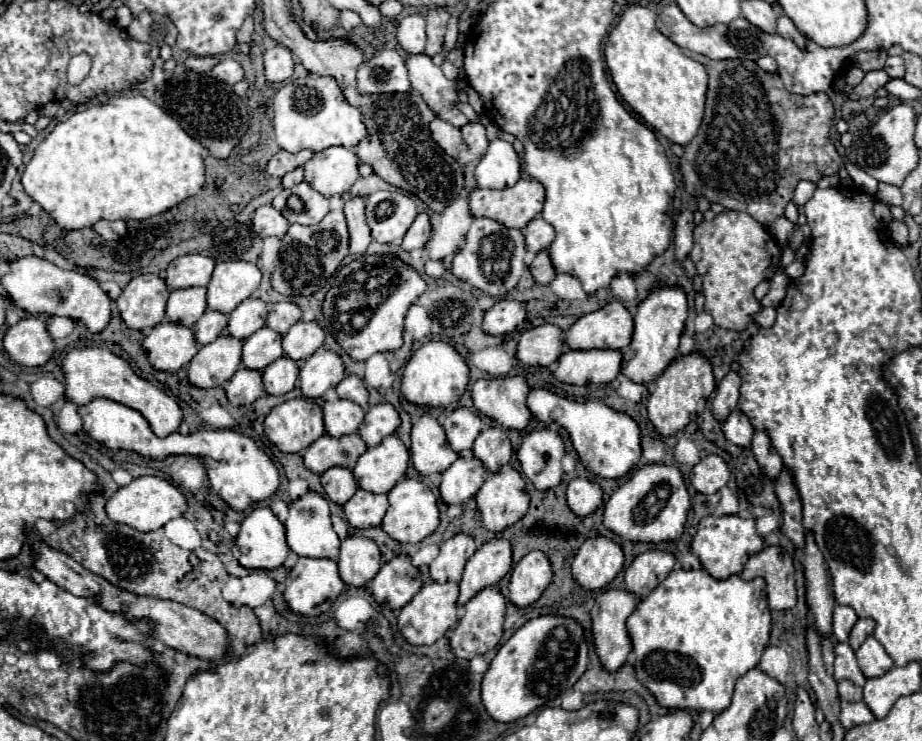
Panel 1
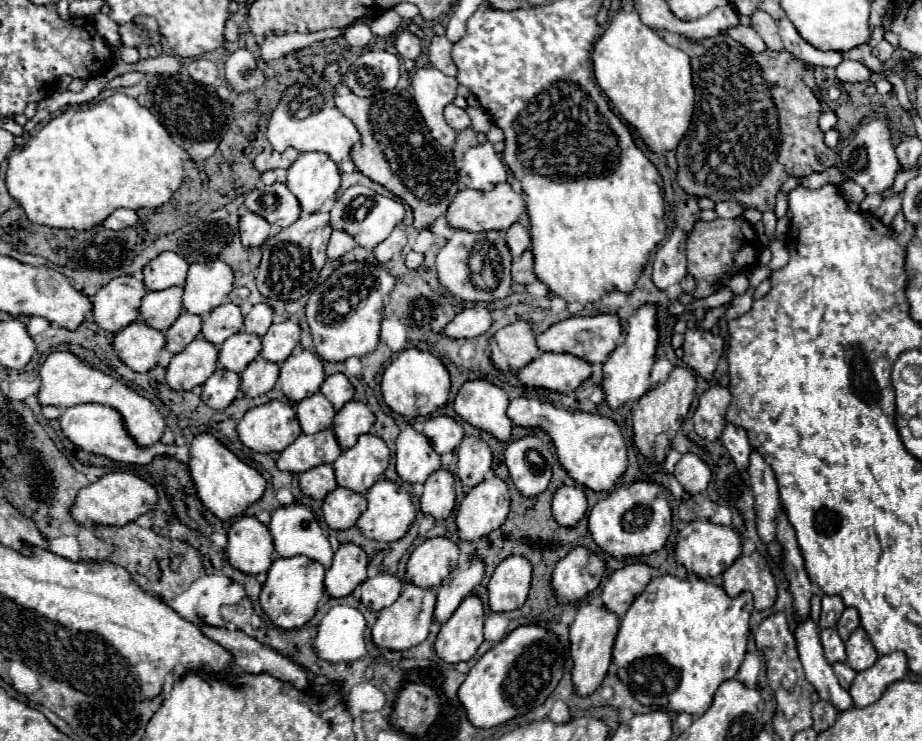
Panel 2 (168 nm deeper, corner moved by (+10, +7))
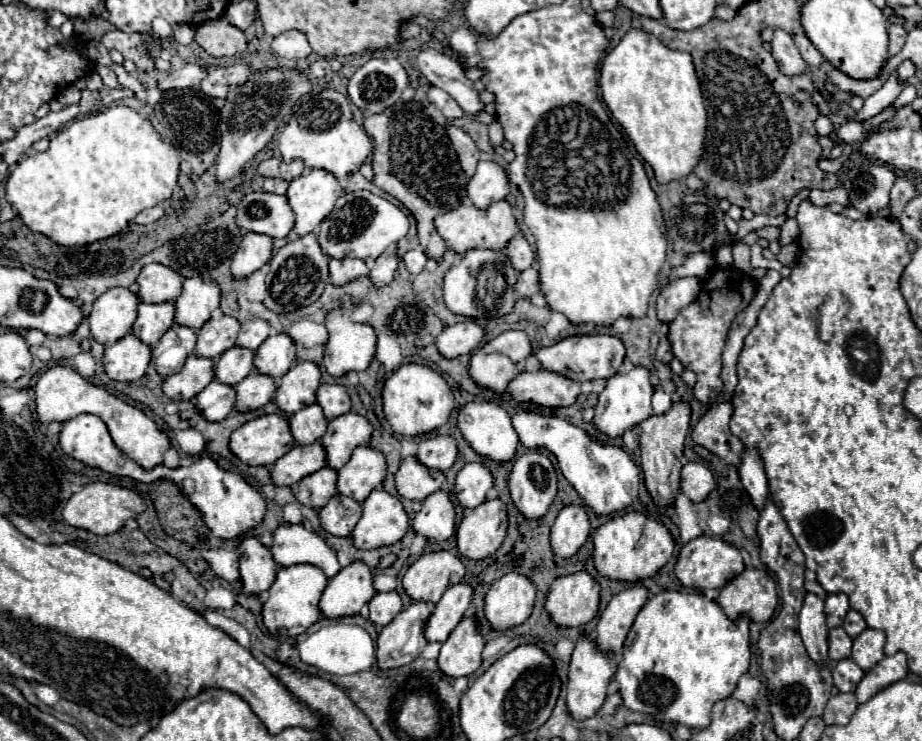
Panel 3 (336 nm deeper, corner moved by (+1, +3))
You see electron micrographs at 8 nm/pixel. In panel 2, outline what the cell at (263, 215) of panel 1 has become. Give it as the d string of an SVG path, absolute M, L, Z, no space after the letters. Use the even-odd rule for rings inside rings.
M244 210L240 216L240 238L242 244L252 248L252 246L262 246L264 240L270 236L270 224L266 218L262 218L256 212Z

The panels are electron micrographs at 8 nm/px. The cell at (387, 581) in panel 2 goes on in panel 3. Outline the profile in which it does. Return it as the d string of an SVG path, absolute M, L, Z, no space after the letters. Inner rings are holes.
M397 592L375 594L369 602L369 622L383 628L401 612L401 608L403 608L403 604L401 604L401 598Z

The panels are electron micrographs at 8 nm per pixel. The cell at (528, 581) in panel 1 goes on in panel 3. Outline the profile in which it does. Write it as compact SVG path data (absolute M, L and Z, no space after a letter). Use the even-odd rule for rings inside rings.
M505 574L485 594L485 618L491 630L509 630L523 624L535 604L537 588L523 574Z

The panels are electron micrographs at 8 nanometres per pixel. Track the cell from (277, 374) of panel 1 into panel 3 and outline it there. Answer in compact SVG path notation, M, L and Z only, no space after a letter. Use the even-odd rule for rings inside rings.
M249 374L235 386L235 410L249 412L265 406L277 390L277 382L263 374Z

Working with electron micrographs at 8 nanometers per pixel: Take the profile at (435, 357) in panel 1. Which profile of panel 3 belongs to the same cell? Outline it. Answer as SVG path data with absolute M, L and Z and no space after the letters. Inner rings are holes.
M405 364L399 370L395 370L383 386L383 414L395 434L401 436L419 436L433 432L447 424L451 412L453 412L455 400L453 392L443 380L439 372L433 372L427 366L421 364Z

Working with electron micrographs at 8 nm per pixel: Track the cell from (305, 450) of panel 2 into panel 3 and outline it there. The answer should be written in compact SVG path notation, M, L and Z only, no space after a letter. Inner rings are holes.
M321 442L309 446L293 446L271 468L271 480L275 486L293 486L303 476L309 476L325 466L325 452Z

